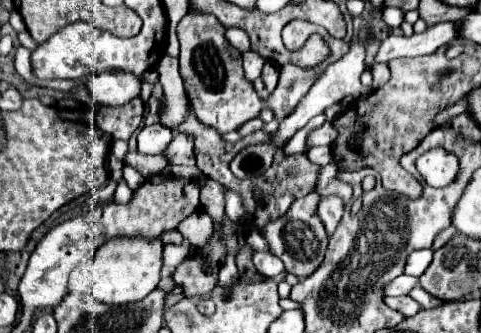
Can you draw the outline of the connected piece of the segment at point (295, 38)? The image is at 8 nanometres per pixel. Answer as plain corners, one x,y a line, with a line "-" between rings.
293,20
285,26
283,30
283,42
289,50
299,50
307,38
311,34
321,34
321,26
315,26
315,24
309,24
309,22
301,22
301,20

